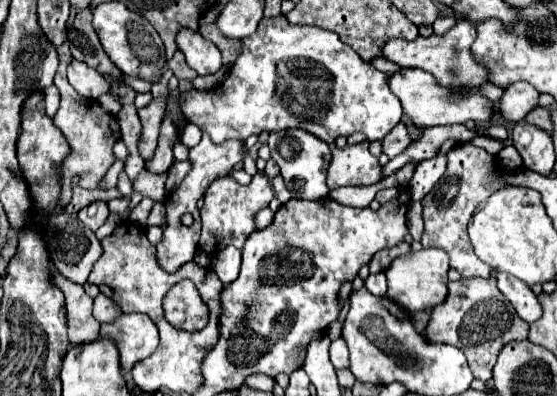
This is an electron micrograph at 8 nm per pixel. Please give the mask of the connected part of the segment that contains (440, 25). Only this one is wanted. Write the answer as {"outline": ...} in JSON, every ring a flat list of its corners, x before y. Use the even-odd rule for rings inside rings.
{"outline":[[438,16,434,26,434,34,446,34,456,24,456,16]]}

